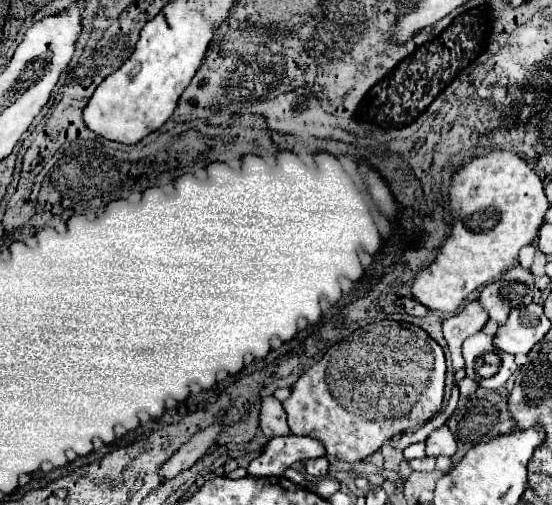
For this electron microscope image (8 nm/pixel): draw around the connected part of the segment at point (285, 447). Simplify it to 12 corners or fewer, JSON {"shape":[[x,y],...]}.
{"shape":[[310,436],[270,438],[248,476],[282,476],[296,462],[324,456]]}

